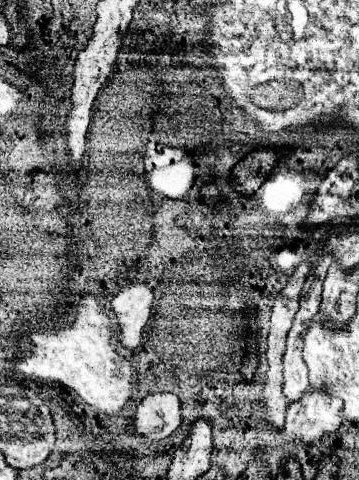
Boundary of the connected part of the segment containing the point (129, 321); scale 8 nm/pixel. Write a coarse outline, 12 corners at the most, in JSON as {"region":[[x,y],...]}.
{"region":[[138,285],[110,301],[122,347],[134,351],[150,319]]}

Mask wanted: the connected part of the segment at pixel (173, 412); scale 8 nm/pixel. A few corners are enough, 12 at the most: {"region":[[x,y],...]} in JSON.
{"region":[[150,393],[132,431],[162,441],[180,427],[180,399]]}

